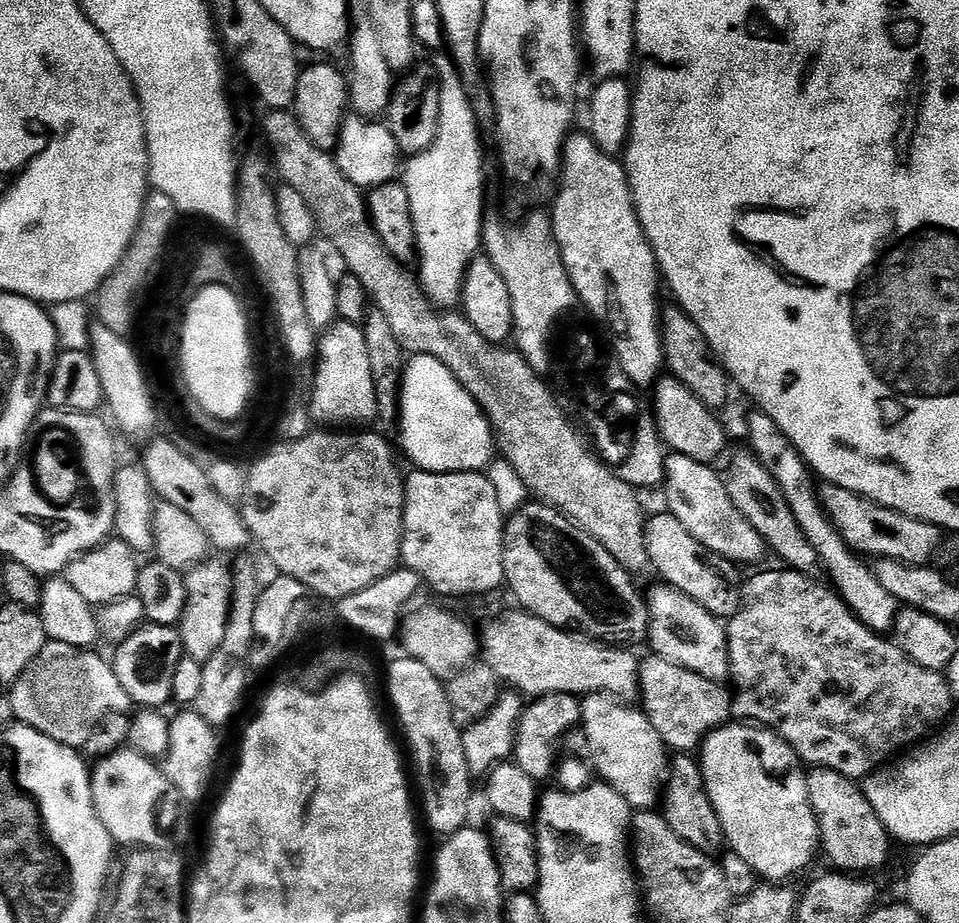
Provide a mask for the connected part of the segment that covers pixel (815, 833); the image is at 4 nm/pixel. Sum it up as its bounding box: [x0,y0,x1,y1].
[698,722,821,882]

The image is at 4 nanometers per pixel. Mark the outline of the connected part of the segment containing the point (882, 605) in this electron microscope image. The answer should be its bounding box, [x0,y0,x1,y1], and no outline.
[748,410,902,634]

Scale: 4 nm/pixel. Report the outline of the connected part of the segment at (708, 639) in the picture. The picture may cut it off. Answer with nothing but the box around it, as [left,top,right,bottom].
[646,586,729,682]

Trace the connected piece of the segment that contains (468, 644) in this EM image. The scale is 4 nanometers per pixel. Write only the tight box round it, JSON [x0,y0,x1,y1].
[398,608,478,678]

